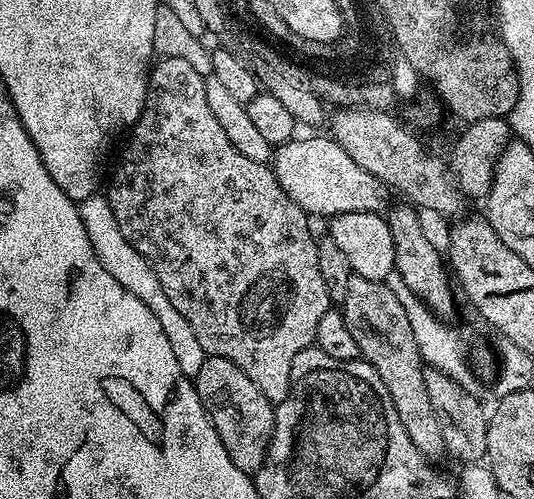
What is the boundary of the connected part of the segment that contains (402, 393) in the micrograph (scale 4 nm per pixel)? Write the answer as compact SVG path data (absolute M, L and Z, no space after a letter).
M350 275L347 279L347 291L339 305L339 312L345 317L347 331L351 331L351 335L355 338L361 357L377 372L379 379L383 379L383 387L387 387L391 403L395 407L395 415L399 415L399 423L403 423L403 431L407 431L411 443L427 459L444 458L446 451L443 431L439 431L439 419L435 419L435 407L431 407L431 399L427 395L421 352L415 343L411 323L407 323L407 311L403 311L403 303L399 303L395 291L391 291L391 287L385 281Z

